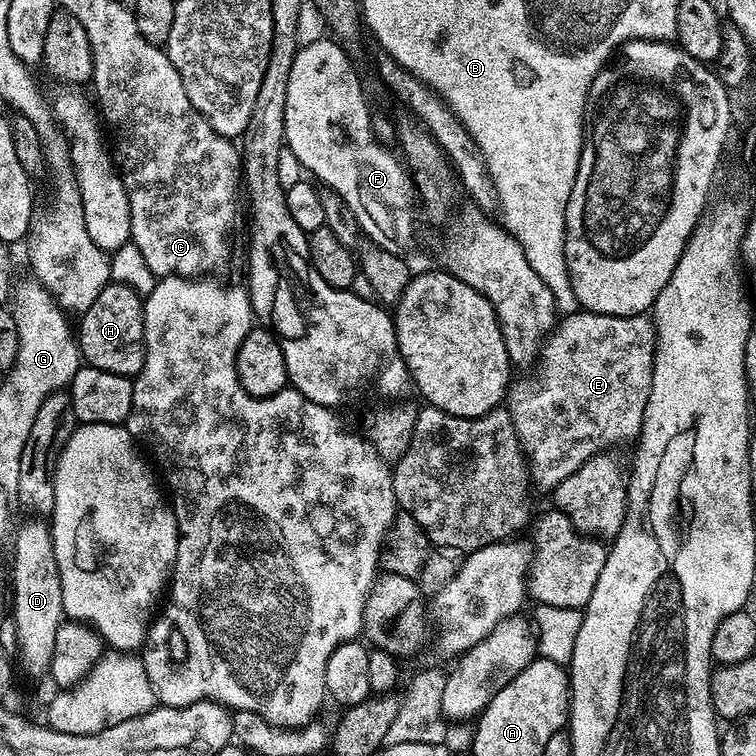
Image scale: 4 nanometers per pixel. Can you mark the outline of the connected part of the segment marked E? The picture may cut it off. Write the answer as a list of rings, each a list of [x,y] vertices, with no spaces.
[[[577,310],[557,323],[528,373],[509,383],[506,397],[535,487],[556,488],[590,458],[639,437],[655,361],[656,326],[647,315],[607,316]]]

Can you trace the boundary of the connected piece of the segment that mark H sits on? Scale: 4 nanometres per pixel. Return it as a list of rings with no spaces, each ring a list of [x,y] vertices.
[[[109,282],[94,304],[79,317],[78,343],[83,363],[135,378],[144,365],[144,301],[130,286]]]

